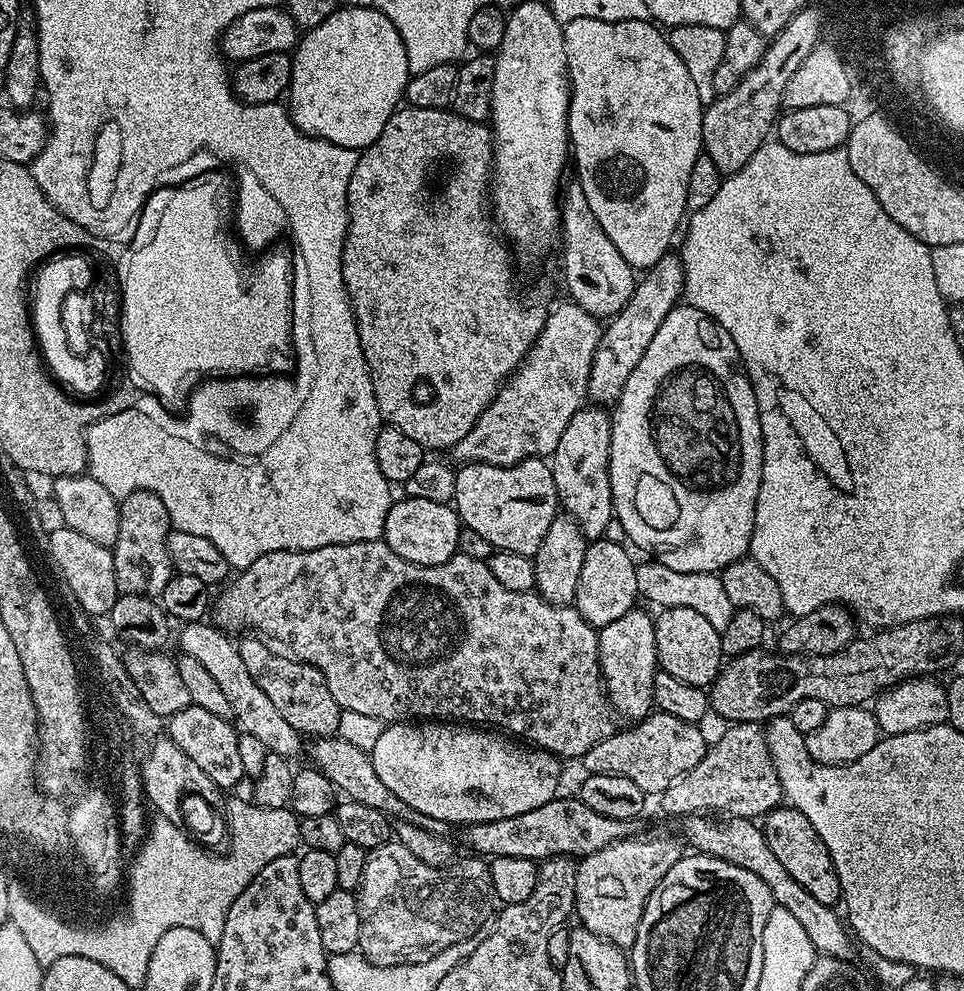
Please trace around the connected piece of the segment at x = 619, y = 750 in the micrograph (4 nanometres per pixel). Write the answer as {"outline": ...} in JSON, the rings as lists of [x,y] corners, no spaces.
{"outline":[[[656,710],[643,720],[624,727],[613,732],[610,738],[602,738],[598,746],[590,746],[590,750],[586,750],[582,757],[585,773],[630,778],[630,782],[645,794],[659,794],[670,786],[674,778],[686,774],[686,770],[694,770],[694,766],[702,762],[706,740],[704,744],[704,736],[699,732],[701,729],[690,722],[682,722],[682,718]]]}

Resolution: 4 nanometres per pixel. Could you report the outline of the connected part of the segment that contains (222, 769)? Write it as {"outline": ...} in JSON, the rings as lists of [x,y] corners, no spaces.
{"outline":[[[191,703],[186,710],[178,710],[178,714],[167,717],[166,724],[167,739],[174,741],[194,761],[198,772],[208,775],[210,782],[220,789],[228,790],[245,779],[242,758],[238,754],[238,732],[232,720],[218,718],[218,714],[210,714],[210,710],[202,710],[202,706]]]}

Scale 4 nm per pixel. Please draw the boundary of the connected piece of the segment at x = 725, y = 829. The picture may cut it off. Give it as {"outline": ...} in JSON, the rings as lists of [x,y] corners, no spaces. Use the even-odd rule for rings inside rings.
{"outline":[[[693,814],[683,824],[683,839],[693,853],[713,856],[722,862],[730,862],[730,866],[742,866],[742,870],[750,870],[750,874],[762,878],[770,890],[775,907],[790,910],[790,914],[794,914],[794,919],[805,928],[806,934],[810,934],[810,942],[820,956],[833,956],[836,960],[846,961],[853,959],[854,940],[841,913],[833,905],[818,902],[818,898],[794,882],[794,877],[782,867],[782,862],[778,862],[778,857],[770,850],[770,842],[766,842],[763,827],[759,823],[737,816],[709,818],[704,814]]]}

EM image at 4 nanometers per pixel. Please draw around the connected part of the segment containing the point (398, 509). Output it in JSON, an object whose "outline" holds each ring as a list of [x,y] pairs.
{"outline":[[[404,496],[393,499],[386,514],[382,539],[390,546],[390,550],[394,550],[394,554],[398,554],[398,558],[406,558],[406,562],[422,566],[438,566],[457,555],[458,534],[461,527],[460,516],[452,504]]]}

